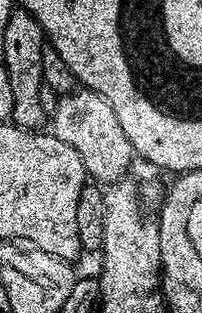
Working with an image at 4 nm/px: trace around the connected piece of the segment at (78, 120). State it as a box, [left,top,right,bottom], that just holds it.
[50,88,134,184]

